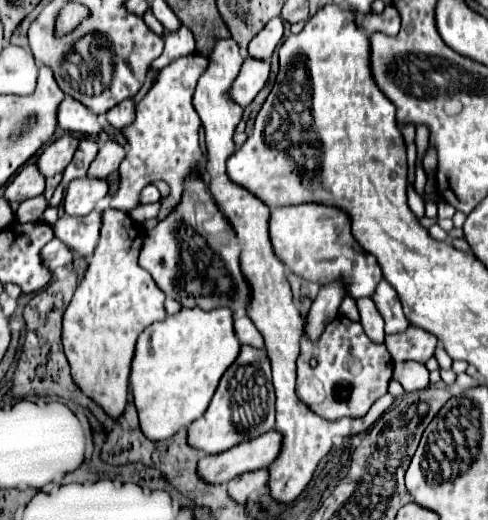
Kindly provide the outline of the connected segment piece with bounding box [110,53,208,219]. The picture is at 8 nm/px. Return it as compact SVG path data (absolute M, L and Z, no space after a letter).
M192 53L188 57L180 57L158 71L158 77L146 97L136 105L136 121L128 127L124 127L124 135L128 139L128 153L120 165L120 189L112 197L110 205L112 209L120 209L130 213L140 203L140 189L152 181L166 181L170 183L170 197L162 201L162 211L158 219L164 219L164 213L172 211L184 193L184 181L188 175L200 177L208 185L206 175L206 157L202 155L200 143L198 143L198 129L200 129L200 117L196 115L192 107L192 95L194 87L200 79L200 75L206 71L208 59Z

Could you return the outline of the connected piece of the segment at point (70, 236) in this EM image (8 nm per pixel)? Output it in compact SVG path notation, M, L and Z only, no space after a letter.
M94 209L90 215L80 217L80 219L64 215L56 221L54 233L74 253L80 253L82 257L88 257L94 251L96 239L100 235L100 223L102 223L102 211L100 209Z

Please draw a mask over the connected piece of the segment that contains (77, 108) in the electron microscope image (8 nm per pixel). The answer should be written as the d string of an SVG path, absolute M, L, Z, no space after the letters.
M66 97L58 107L58 127L78 135L96 135L102 129L98 115L72 97Z

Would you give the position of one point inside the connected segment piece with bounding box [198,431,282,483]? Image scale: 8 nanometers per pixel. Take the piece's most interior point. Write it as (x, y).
(260, 452)

